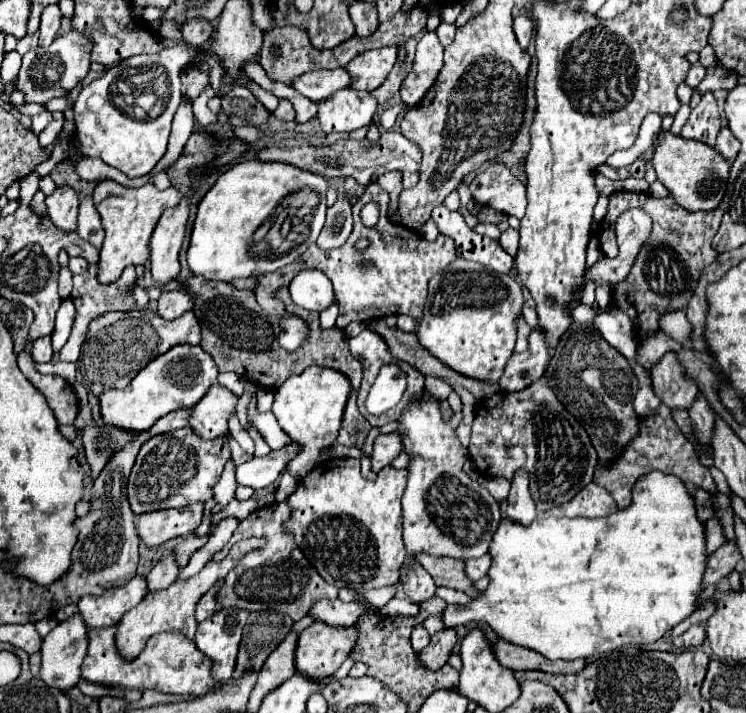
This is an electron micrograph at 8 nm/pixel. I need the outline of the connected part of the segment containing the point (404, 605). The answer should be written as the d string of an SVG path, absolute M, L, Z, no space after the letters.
M394 597L383 608L380 609L381 617L397 615L417 615L419 613L419 605L411 603L409 599L397 599Z

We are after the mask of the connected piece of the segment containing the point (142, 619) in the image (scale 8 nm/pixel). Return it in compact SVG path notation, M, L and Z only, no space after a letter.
M249 537L249 539L243 539L239 543L235 543L229 551L229 555L223 559L223 561L207 561L207 565L193 577L185 579L185 581L175 581L171 583L171 587L163 589L163 591L151 591L151 595L145 595L145 599L131 611L127 611L123 615L123 619L119 621L119 629L117 629L117 649L119 653L125 657L125 659L135 659L145 643L149 641L151 635L155 633L163 633L163 631L173 631L173 629L179 629L183 631L189 639L195 637L195 629L197 629L197 621L195 621L195 605L197 601L219 581L219 579L225 579L225 575L235 567L235 563L247 555L249 551L253 549L261 549L265 545L265 537Z

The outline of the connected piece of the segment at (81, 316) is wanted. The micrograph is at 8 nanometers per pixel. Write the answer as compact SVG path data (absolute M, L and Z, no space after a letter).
M89 265L87 273L73 277L75 285L73 285L71 299L73 299L73 305L75 305L75 321L73 321L71 335L69 335L67 343L63 345L63 349L59 353L61 361L77 361L79 349L81 349L81 345L85 341L85 335L87 335L87 325L95 315L101 315L103 311L131 311L131 309L135 309L133 297L123 293L123 289L127 285L131 285L133 281L135 281L135 267L125 267L123 275L115 283L109 283L107 287L103 287L103 283L99 283L99 279L97 279L97 265Z

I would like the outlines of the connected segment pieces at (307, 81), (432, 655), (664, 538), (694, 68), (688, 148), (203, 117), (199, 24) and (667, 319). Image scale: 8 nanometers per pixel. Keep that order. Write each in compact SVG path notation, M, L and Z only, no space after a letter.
M331 69L331 71L311 71L303 77L297 77L293 87L299 93L303 93L305 97L319 101L319 99L325 99L325 97L333 95L335 91L347 87L347 83L351 83L347 69Z
M443 629L431 637L431 643L419 653L419 659L429 669L439 669L447 663L453 647L457 643L457 631L455 629Z
M661 471L645 475L643 479L639 479L639 483L635 483L631 493L633 493L631 507L617 509L611 515L607 515L607 519L583 519L583 517L559 519L553 515L539 515L529 527L513 523L511 519L501 519L499 529L491 541L491 547L489 547L489 553L493 557L493 565L489 569L489 577L491 577L489 587L483 591L481 599L475 599L469 605L447 605L443 611L445 627L457 627L457 625L465 625L469 621L481 621L481 623L485 621L505 641L539 651L541 655L545 655L547 659L553 659L553 661L557 661L557 659L571 661L571 659L579 659L579 657L589 659L597 653L619 650L628 646L639 647L661 639L677 623L685 621L697 609L701 609L703 571L707 569L707 559L709 559L707 539L705 539L705 523L699 521L699 517L697 517L697 507L695 507L693 495L687 491L687 487L683 487L681 479L675 479L675 475L667 475Z
M695 63L695 65L691 65L685 81L689 83L689 87L697 87L705 79L705 75L707 75L707 69L701 63Z
M659 131L655 135L655 151L651 163L657 179L667 187L671 197L689 211L713 209L723 199L725 181L729 179L729 163L713 147L707 147L695 139L683 139L671 131Z
M207 85L199 97L195 97L193 101L193 115L195 115L195 123L199 127L207 127L207 125L213 125L217 121L217 113L213 113L209 107L207 107L207 101L215 95L213 87Z
M189 19L181 27L183 41L191 47L197 47L197 45L205 43L209 39L211 31L213 31L213 25L209 21L199 21L199 19Z
M669 311L667 315L663 315L661 329L681 345L691 339L691 323L687 323L685 311Z

